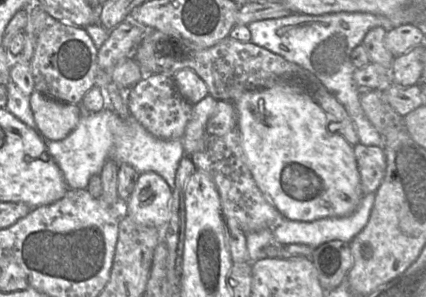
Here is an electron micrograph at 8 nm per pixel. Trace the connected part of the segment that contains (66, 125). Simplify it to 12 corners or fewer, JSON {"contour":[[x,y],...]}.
{"contour":[[38,91],[29,96],[37,127],[65,139],[80,120],[78,105]]}

